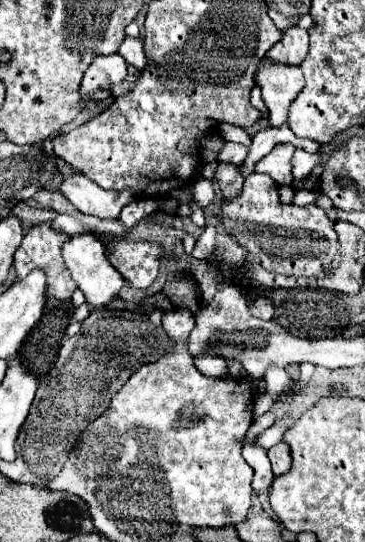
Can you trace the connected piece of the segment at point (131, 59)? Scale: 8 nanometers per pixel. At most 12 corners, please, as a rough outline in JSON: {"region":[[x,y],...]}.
{"region":[[127,35],[119,55],[139,71],[147,65],[143,41]]}

